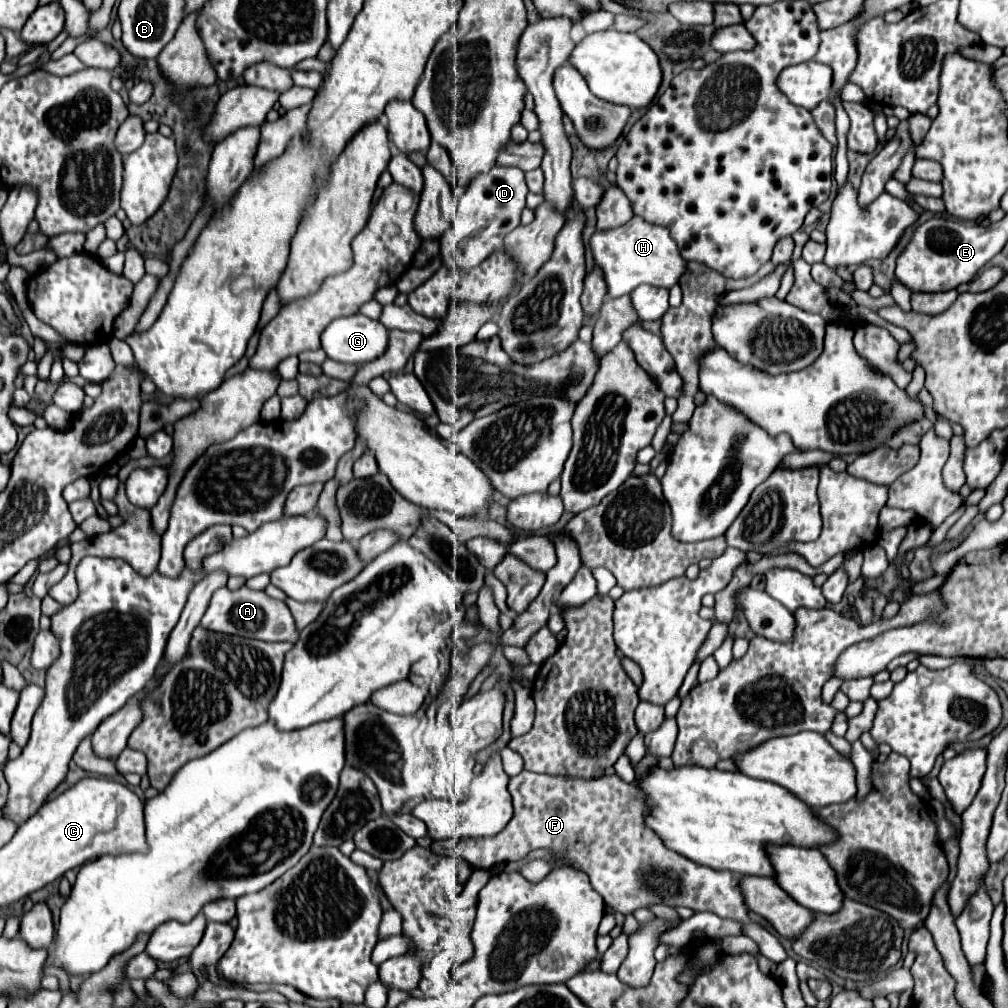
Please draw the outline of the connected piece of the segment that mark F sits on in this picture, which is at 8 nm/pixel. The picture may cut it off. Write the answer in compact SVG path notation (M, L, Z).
M523 770L509 780L509 792L513 798L513 818L509 824L495 836L485 838L465 838L465 840L435 840L431 850L441 856L457 856L469 862L473 868L489 870L495 864L519 862L531 850L547 848L555 858L565 858L567 864L585 872L591 878L591 886L603 896L605 904L621 914L633 914L637 908L649 908L653 904L667 904L671 908L687 906L695 912L713 912L721 918L741 920L745 924L745 934L755 934L757 924L747 918L747 906L739 892L739 878L727 870L711 870L699 866L689 858L665 848L655 832L651 832L643 820L647 810L643 808L643 798L633 784L623 782L617 774L599 776L593 780L569 778L569 776L551 776L535 774Z

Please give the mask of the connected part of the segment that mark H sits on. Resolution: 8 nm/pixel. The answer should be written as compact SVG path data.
M633 216L627 224L611 230L595 230L589 238L595 266L603 270L607 282L607 296L619 298L633 292L641 284L651 284L659 288L671 288L679 276L685 272L685 260L679 256L679 248L671 240L667 228L645 222Z

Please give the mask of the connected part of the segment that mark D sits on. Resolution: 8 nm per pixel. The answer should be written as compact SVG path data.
M495 166L491 172L477 176L467 192L457 200L457 212L451 228L441 238L443 266L459 272L473 270L487 260L495 250L501 248L503 238L519 226L521 210L525 208L525 174L519 168Z

